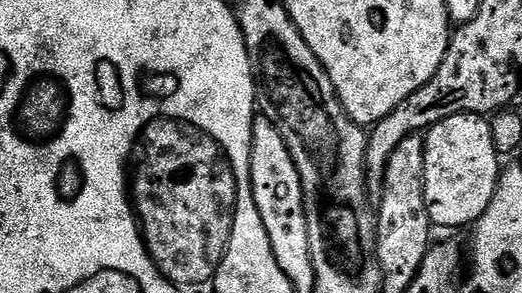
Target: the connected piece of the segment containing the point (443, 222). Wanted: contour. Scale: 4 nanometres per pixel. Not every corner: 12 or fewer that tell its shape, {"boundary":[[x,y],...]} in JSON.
{"boundary":[[455,114],[424,133],[430,225],[465,228],[501,178],[492,123]]}

